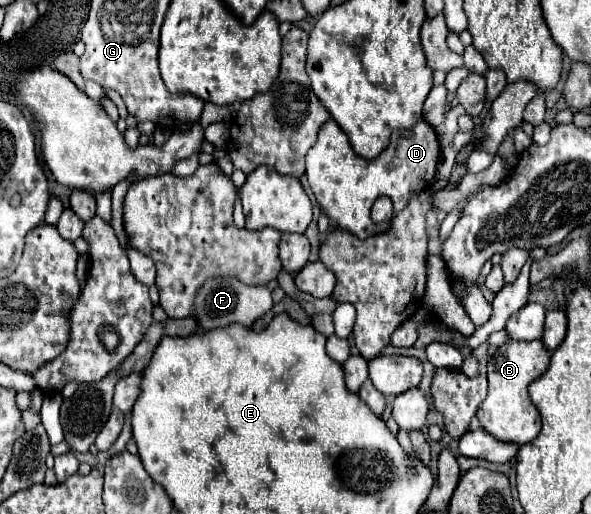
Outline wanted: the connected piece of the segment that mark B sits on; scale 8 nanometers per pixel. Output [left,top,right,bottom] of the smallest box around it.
[477,341,549,445]

